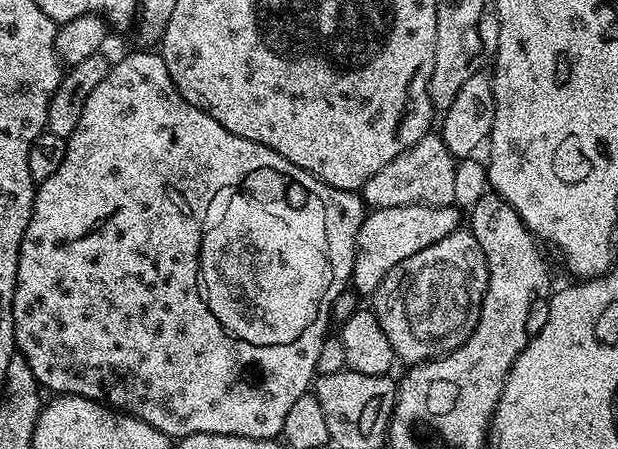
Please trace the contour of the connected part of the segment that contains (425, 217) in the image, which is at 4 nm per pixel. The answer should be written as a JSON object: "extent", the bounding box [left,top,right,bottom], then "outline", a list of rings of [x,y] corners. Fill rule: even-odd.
{"extent":[350,203,461,296],"outline":[[[414,203],[393,209],[377,207],[368,210],[364,214],[361,229],[357,233],[355,264],[351,270],[350,286],[360,296],[374,296],[385,273],[389,273],[393,265],[401,265],[405,257],[413,257],[413,253],[421,253],[421,249],[429,249],[429,245],[460,230],[461,223],[459,223],[457,208],[458,206],[455,205],[431,207],[427,203]]]}

